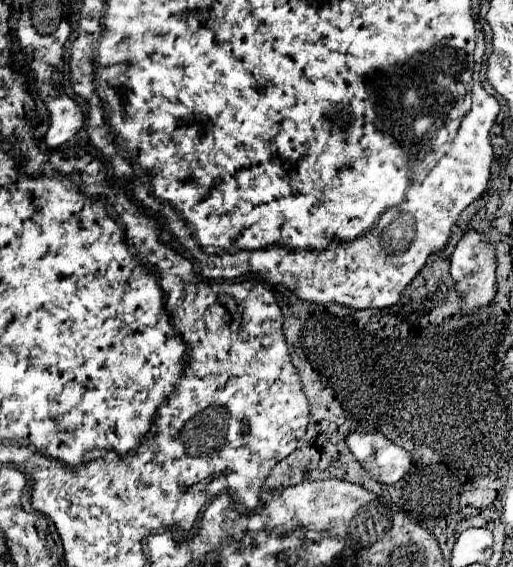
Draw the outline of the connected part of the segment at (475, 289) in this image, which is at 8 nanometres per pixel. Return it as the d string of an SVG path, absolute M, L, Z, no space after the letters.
M467 231L451 255L451 277L455 279L455 289L463 297L461 311L465 315L473 313L473 309L479 309L481 305L491 303L491 299L495 297L495 269L495 249L487 239L487 233Z

